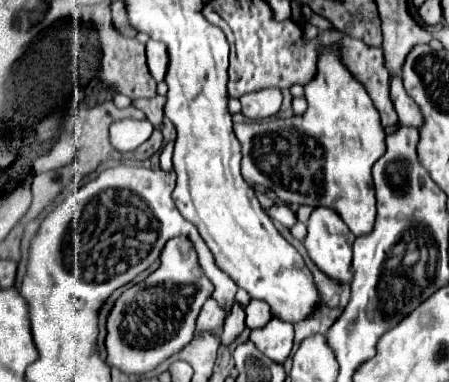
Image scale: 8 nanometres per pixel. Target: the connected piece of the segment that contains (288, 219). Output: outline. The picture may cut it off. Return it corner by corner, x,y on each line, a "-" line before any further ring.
277,204
277,206
269,208
269,210
267,210
267,214
269,214
271,218
279,220
279,222
281,222
285,228
291,228
291,226
297,222
293,208
291,208
291,206
287,206
287,204
281,204
281,206

